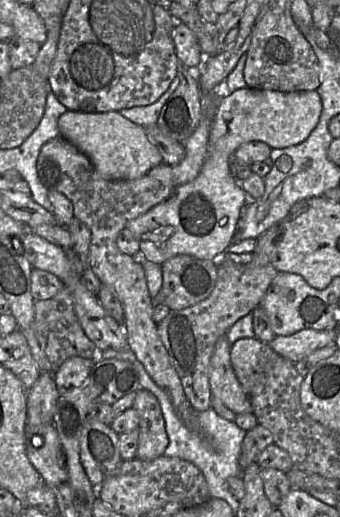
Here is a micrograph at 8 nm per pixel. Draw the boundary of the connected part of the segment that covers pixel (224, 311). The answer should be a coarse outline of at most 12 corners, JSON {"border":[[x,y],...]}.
{"border":[[218,262],[211,294],[158,335],[194,412],[210,408],[216,342],[277,273]]}

